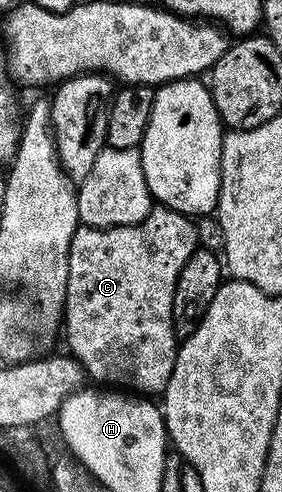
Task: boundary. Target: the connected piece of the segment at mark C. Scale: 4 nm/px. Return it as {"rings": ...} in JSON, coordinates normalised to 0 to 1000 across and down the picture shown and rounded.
{"rings":[[[567,413],[543,421],[528,431],[493,449],[482,457],[397,457],[387,465],[348,465],[333,457],[301,457],[294,453],[273,457],[262,470],[262,486],[248,486],[248,526],[241,528],[241,565],[234,567],[234,608],[227,610],[227,642],[220,646],[220,677],[223,683],[241,683],[241,709],[238,715],[252,724],[266,726],[277,740],[284,740],[287,750],[298,752],[301,760],[316,768],[330,766],[330,776],[340,778],[383,778],[369,774],[401,774],[401,785],[436,787],[454,795],[479,795],[496,803],[539,803],[525,799],[553,799],[553,803],[578,801],[582,789],[596,783],[596,772],[603,762],[617,754],[617,738],[624,736],[624,711],[631,707],[631,687],[624,683],[624,671],[610,657],[610,626],[617,624],[617,583],[631,575],[631,559],[645,551],[645,543],[660,543],[660,526],[674,522],[684,510],[702,504],[699,484],[695,484],[695,451],[663,433],[638,433],[624,425],[599,425],[592,417]]]}

